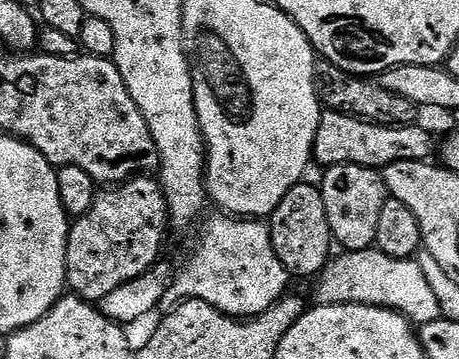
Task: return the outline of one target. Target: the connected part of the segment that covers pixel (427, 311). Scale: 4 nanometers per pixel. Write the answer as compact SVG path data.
M378 248L369 250L349 250L332 257L322 274L318 275L315 286L315 302L320 306L380 306L386 310L396 310L398 314L415 324L432 322L443 317L437 295L429 288L425 272L415 258L394 258L385 256Z

